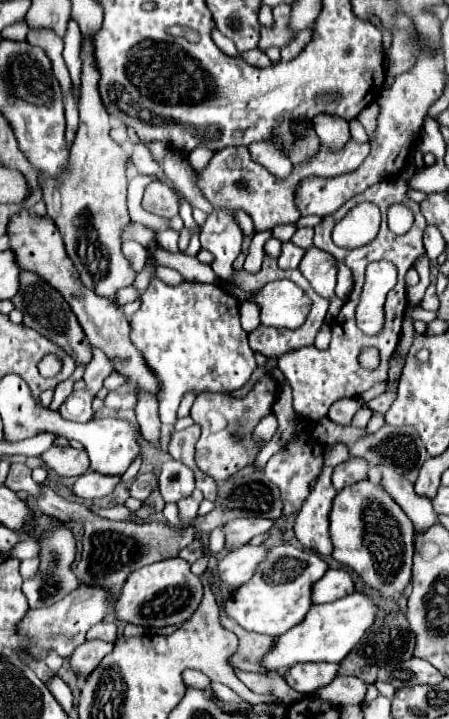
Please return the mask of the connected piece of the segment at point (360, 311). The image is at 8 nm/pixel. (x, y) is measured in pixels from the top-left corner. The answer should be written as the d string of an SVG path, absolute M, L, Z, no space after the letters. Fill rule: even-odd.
M374 262L366 268L366 282L360 296L360 304L356 308L358 328L374 336L384 326L384 302L386 294L396 284L396 268L390 262Z

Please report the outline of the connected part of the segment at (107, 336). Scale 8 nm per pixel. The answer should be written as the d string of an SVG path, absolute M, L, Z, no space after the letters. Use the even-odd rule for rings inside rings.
M24 210L16 216L12 216L12 220L8 224L8 234L10 234L10 248L14 248L14 252L18 256L18 264L22 264L22 270L38 274L40 278L44 278L48 284L52 284L52 288L56 288L64 296L64 300L70 304L72 312L76 314L78 322L82 324L86 336L88 336L88 342L108 356L108 360L114 364L114 370L118 374L126 376L126 384L122 388L116 388L114 392L110 392L104 398L104 404L114 410L128 410L128 408L134 408L138 402L138 390L158 396L158 392L160 392L158 378L148 368L140 350L130 342L128 318L124 316L124 312L118 304L110 304L110 300L98 298L90 288L86 288L82 284L78 270L66 258L62 236L60 236L58 228L54 226L54 222L48 218L32 216L30 212Z

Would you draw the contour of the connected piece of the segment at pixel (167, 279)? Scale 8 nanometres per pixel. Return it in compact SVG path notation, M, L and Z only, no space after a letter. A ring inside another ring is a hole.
M160 265L158 266L156 276L164 283L172 286L179 285L185 280L176 270Z

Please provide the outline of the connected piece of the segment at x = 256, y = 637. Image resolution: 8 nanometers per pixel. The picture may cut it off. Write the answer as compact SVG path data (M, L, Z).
M222 612L222 626L232 630L240 644L238 644L238 652L234 656L230 656L230 664L234 668L240 668L240 670L250 670L250 672L270 672L266 670L260 660L262 656L266 656L272 646L274 646L274 636L266 636L266 634L256 634L256 632L248 632L244 630L242 626L238 626L232 618L228 618L224 612Z

